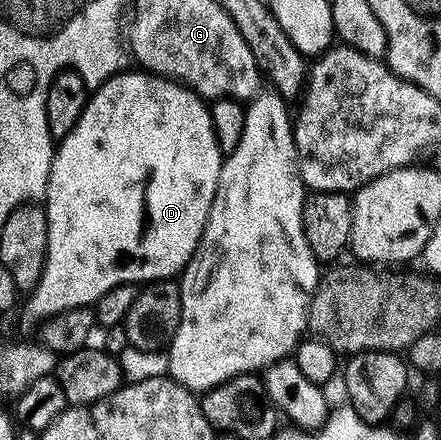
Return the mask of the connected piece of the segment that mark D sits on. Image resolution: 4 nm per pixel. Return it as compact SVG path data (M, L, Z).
M130 69L106 80L87 98L84 113L80 113L80 121L76 121L76 129L72 129L72 133L68 133L68 137L64 137L57 144L44 196L48 217L46 264L40 281L34 286L34 290L25 296L21 304L23 321L41 325L50 316L59 315L73 307L90 307L97 303L100 297L104 297L108 289L116 289L116 285L125 283L145 285L159 279L173 280L186 268L187 261L194 255L200 237L204 233L204 225L212 209L212 197L216 193L223 158L224 152L218 148L218 139L212 129L209 106L195 91L175 80L164 79L160 75L147 73L141 69Z

